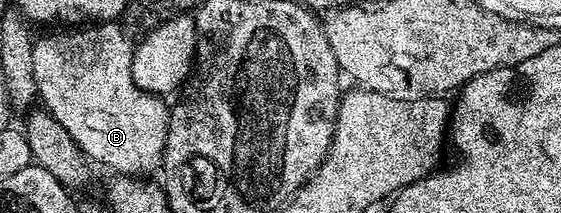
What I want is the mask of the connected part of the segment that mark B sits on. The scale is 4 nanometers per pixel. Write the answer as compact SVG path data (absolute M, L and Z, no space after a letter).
M116 21L85 24L80 28L65 28L62 34L45 34L33 44L35 84L44 109L49 111L79 144L86 159L98 162L109 170L125 176L137 176L140 170L156 171L165 154L165 137L169 127L169 111L164 97L148 94L135 84L131 76L134 39L129 39L124 25Z

